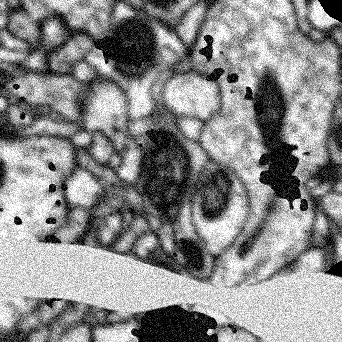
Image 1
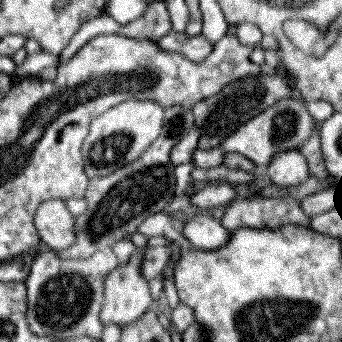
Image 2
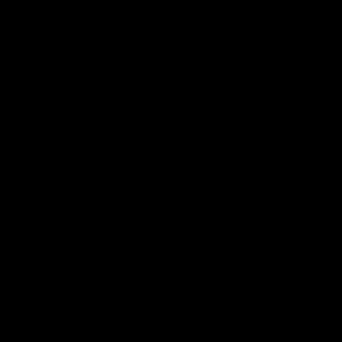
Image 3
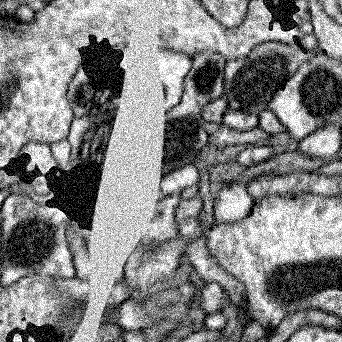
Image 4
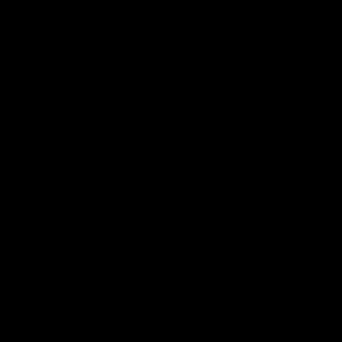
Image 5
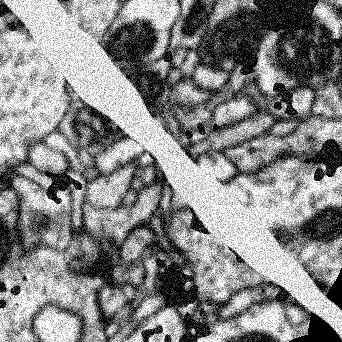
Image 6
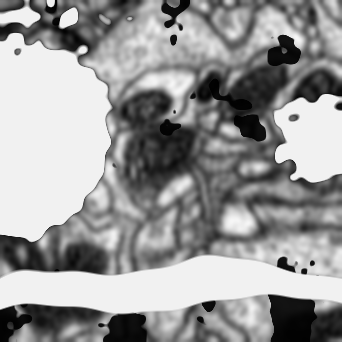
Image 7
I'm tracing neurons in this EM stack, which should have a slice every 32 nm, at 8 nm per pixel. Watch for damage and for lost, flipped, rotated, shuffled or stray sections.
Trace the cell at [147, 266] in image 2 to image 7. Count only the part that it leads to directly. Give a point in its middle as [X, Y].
[189, 217]

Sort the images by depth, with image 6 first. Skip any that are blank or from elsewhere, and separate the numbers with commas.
6, 7, 4, 1, 2

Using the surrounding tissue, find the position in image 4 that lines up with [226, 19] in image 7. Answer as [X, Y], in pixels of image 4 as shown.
[222, 5]

